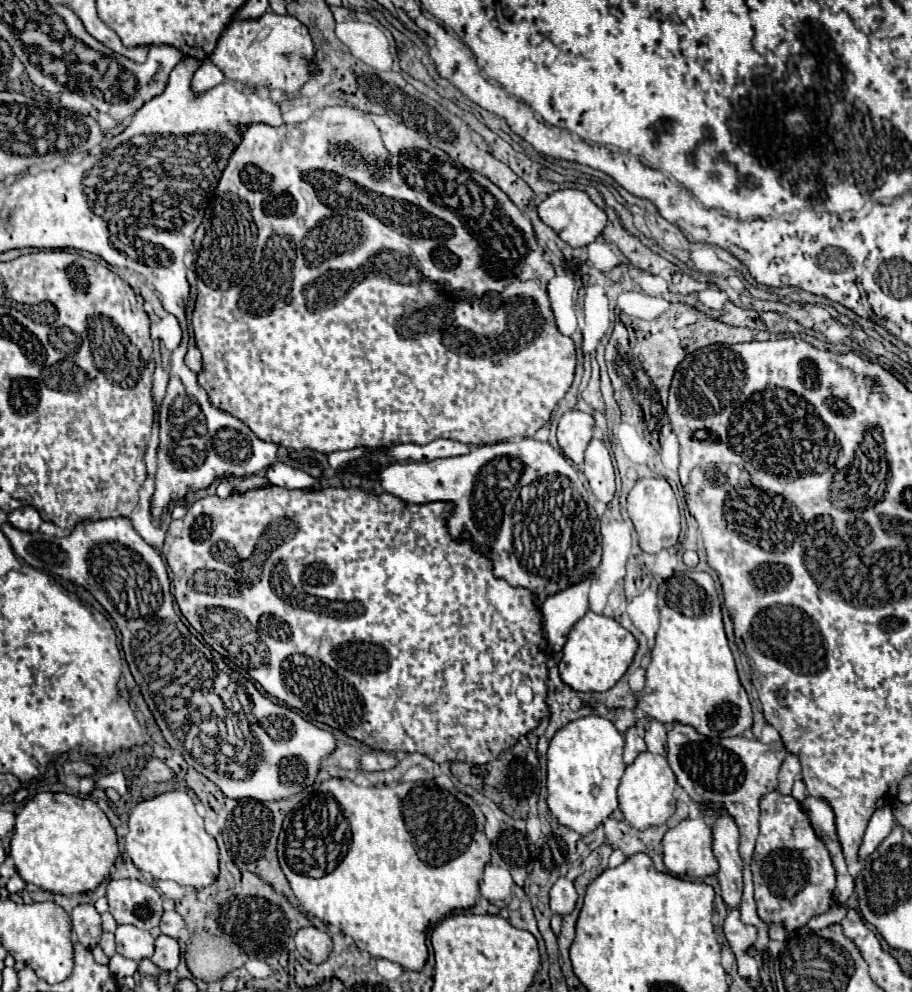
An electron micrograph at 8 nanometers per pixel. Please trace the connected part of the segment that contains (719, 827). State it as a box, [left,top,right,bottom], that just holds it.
[712,814,744,910]

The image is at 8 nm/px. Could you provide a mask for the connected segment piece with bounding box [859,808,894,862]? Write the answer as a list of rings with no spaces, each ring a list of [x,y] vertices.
[[[890,808],[878,810],[870,818],[870,824],[866,828],[864,842],[862,842],[859,850],[859,862],[863,862],[868,854],[872,854],[876,850],[876,846],[892,832],[892,828],[894,828],[894,814],[892,814],[892,810]]]

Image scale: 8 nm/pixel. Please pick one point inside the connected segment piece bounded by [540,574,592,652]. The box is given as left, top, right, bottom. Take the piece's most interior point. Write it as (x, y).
(562, 611)

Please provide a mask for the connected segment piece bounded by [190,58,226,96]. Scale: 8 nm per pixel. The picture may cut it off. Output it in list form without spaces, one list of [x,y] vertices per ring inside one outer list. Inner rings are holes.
[[[208,58],[208,60],[202,60],[200,66],[194,70],[192,74],[192,92],[196,96],[208,92],[210,88],[216,88],[218,84],[222,84],[226,78],[222,74],[222,70]]]

